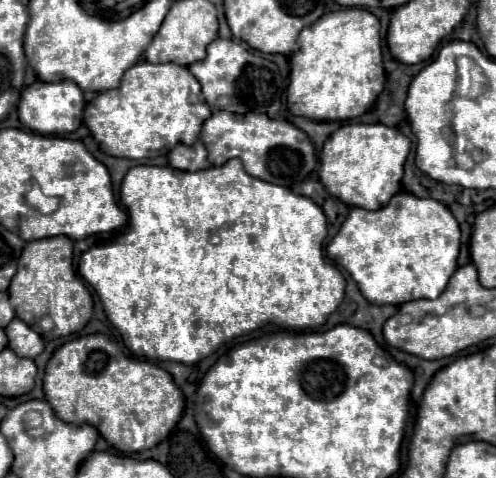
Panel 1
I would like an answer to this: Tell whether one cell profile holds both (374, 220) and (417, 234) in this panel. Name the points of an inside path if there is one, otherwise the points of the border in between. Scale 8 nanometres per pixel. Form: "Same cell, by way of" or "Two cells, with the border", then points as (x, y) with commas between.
Same cell, by way of (395, 230)

